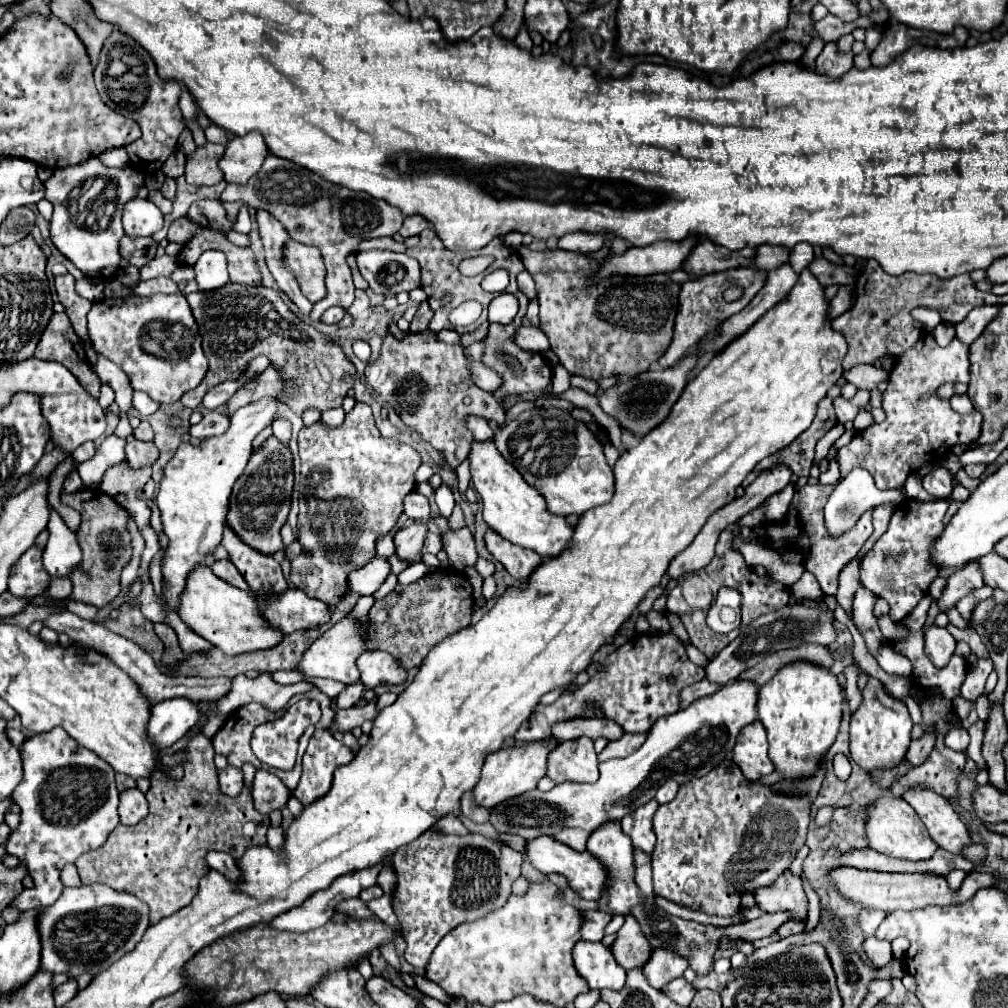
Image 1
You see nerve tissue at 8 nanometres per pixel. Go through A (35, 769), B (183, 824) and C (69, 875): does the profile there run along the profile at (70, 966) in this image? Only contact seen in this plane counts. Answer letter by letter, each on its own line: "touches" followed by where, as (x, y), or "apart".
A: touches (54, 901)
B: touches (123, 891)
C: touches (72, 887)

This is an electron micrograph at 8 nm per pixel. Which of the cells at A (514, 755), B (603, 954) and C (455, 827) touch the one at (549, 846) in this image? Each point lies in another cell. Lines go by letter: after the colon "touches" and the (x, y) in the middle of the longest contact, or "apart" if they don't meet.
A: apart
B: apart
C: apart

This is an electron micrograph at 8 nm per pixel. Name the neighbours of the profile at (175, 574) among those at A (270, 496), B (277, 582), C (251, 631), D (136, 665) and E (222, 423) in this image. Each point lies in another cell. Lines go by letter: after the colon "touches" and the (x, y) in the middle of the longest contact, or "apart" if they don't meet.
A: touches (232, 488)
B: touches (222, 533)
C: touches (186, 581)
D: apart
E: touches (221, 434)

